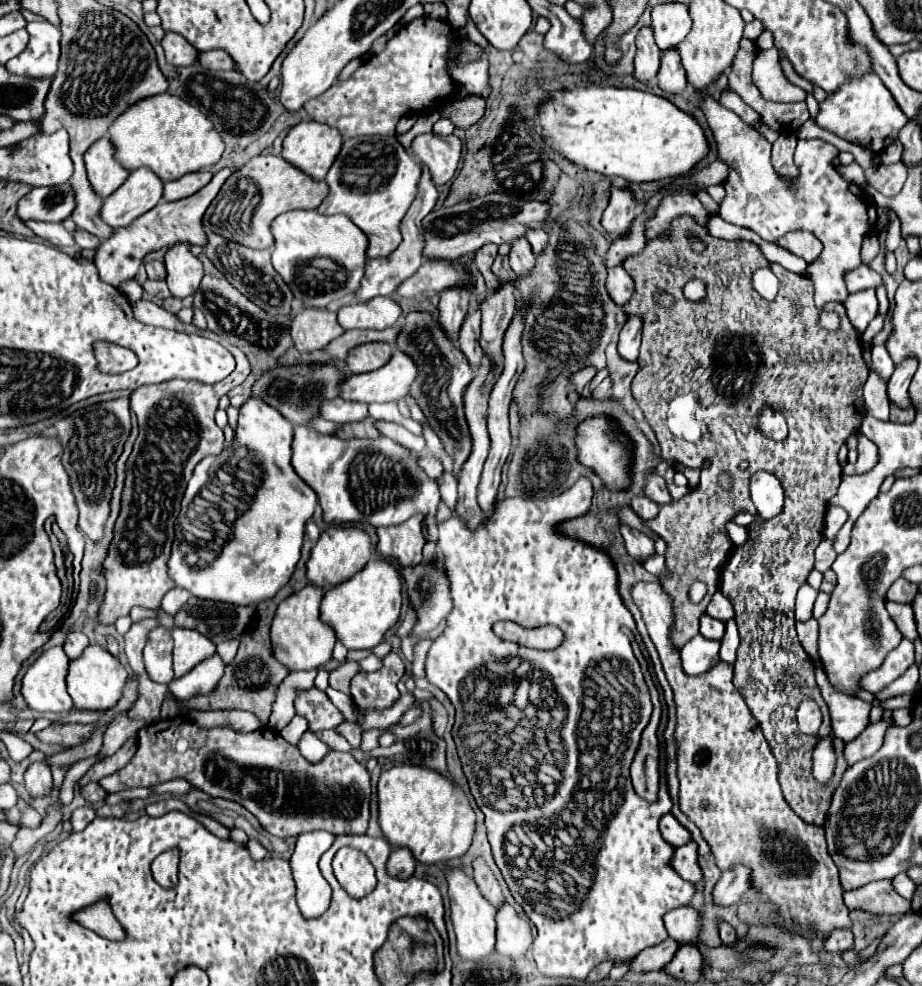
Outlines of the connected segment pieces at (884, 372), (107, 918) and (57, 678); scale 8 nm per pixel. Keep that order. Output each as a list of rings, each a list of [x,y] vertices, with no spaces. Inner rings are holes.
[[[877,345],[877,347],[871,347],[871,359],[873,359],[873,367],[875,371],[883,377],[883,379],[889,379],[895,365],[887,353],[887,349],[883,345]]]
[[[99,903],[99,907],[87,907],[87,911],[79,911],[75,919],[79,919],[79,923],[85,925],[87,929],[99,931],[101,937],[105,939],[115,939],[115,941],[125,939],[123,927],[113,919],[111,909],[105,903]]]
[[[63,647],[47,649],[25,673],[21,693],[27,705],[35,711],[69,713],[73,701],[65,687],[69,657]]]

